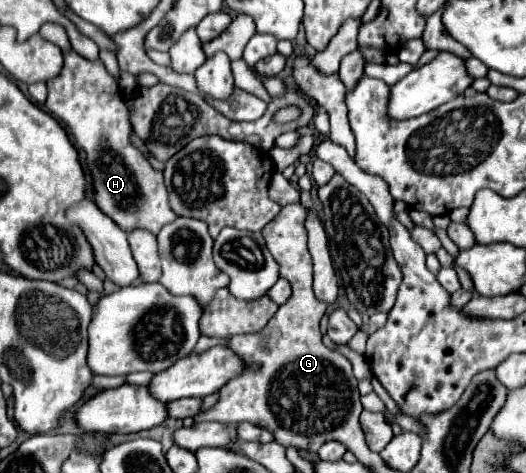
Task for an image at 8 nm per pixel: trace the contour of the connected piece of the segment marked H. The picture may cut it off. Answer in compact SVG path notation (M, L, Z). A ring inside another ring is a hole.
M64 51L62 71L48 83L46 111L70 129L74 141L86 153L86 167L92 175L94 203L126 233L146 229L154 235L176 219L168 205L168 191L162 173L154 171L142 151L130 143L132 125L118 81L106 71L100 59L88 61L76 51Z

